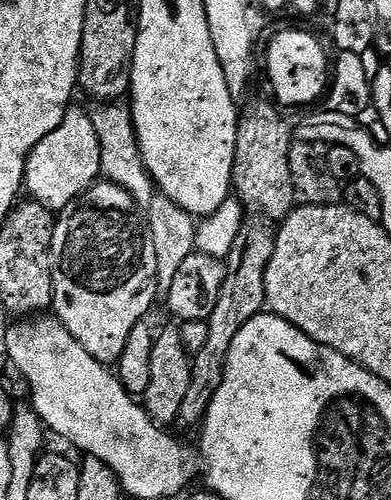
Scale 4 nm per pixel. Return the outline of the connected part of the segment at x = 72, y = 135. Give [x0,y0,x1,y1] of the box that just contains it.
[24,112,101,212]

